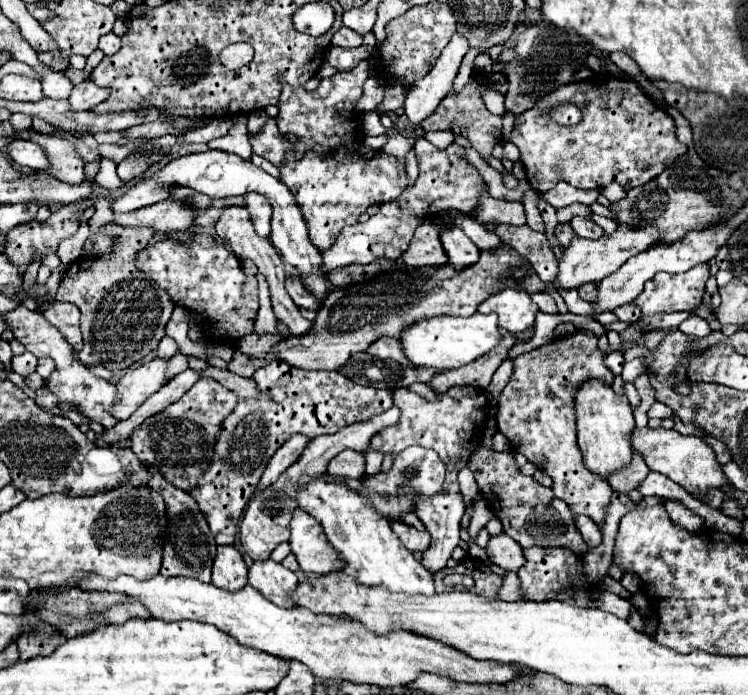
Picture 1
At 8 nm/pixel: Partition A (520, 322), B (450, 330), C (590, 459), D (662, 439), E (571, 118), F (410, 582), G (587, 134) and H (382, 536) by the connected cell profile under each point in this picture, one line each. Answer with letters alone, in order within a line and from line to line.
A
B
C
D
E
F H
G

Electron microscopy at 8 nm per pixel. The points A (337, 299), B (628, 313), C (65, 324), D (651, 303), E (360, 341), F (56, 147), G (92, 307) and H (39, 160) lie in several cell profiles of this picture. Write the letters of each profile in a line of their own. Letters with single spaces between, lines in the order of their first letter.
A E
B
C
D
F
G
H

